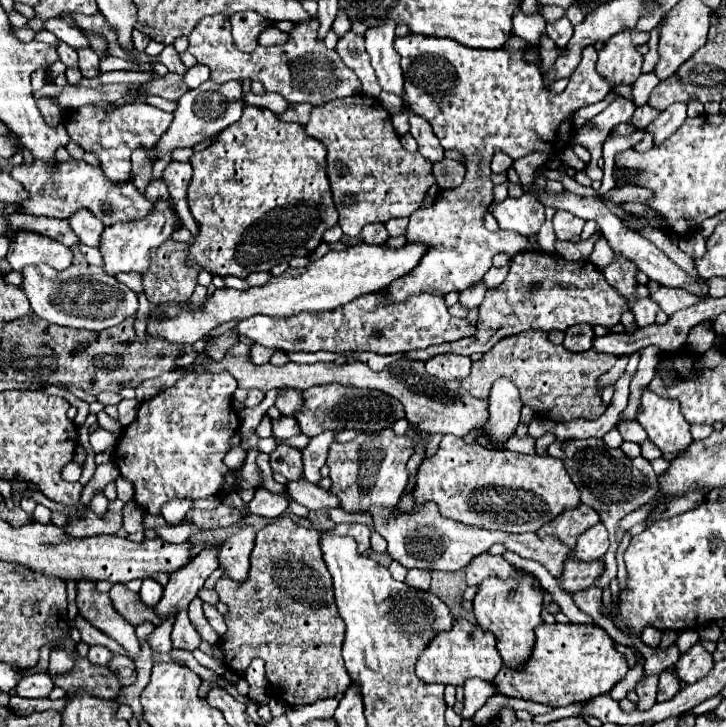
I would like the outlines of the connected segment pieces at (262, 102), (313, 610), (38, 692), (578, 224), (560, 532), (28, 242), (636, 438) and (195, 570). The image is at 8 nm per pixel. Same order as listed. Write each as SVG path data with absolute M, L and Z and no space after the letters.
M252 92L244 94L244 102L252 104L252 106L264 106L264 108L272 110L274 114L282 114L288 108L288 102L280 94L272 94L272 92L266 92L266 94L252 94Z
M288 516L276 518L256 536L254 550L250 554L248 580L239 583L227 580L231 578L224 575L214 586L220 601L228 606L228 614L224 616L228 632L220 638L226 668L244 676L248 664L254 658L262 658L266 662L266 676L272 692L276 696L282 694L282 700L286 694L290 694L290 704L314 704L324 698L334 698L338 692L344 692L344 688L352 684L340 654L340 644L344 642L344 620L340 620L340 614L336 612L332 576L328 576L318 540L318 530L302 528Z
M46 674L24 676L16 686L16 696L20 698L46 698L54 688L52 680Z
M558 210L554 214L554 232L558 240L572 240L580 236L582 228L584 228L584 220L580 220L578 216L572 216L564 210Z
M580 504L580 508L570 508L568 512L564 512L564 516L552 520L552 524L544 524L544 528L540 528L536 534L538 536L554 534L568 548L574 548L578 536L598 522L600 522L600 516L596 516L596 512L592 508Z
M24 230L18 232L10 242L6 260L12 264L16 272L20 272L28 264L40 264L40 262L56 270L66 270L72 264L72 250L48 236Z
M620 420L616 428L620 430L622 438L628 440L628 442L640 444L640 442L646 440L646 432L644 432L644 428L640 428L640 424L636 420Z
M204 550L196 554L180 572L170 576L168 586L164 588L164 596L156 606L156 612L160 616L168 616L172 612L180 612L188 608L190 600L198 596L198 590L204 586L206 578L218 568L218 550Z

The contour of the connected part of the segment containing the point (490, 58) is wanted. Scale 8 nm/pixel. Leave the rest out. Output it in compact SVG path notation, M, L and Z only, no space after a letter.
M410 32L408 36L396 38L394 48L402 56L402 70L404 70L404 104L406 110L422 116L438 136L444 150L460 150L466 158L466 178L462 186L454 190L442 190L436 202L430 208L420 208L410 216L410 224L406 228L408 242L428 244L428 254L422 256L420 264L406 276L394 280L388 286L388 296L394 302L402 302L412 294L436 294L446 296L448 292L462 292L482 280L482 276L492 268L492 256L498 252L516 256L526 250L540 252L536 242L530 242L526 236L518 232L490 232L484 228L484 214L490 206L492 198L492 180L490 180L490 160L496 152L506 152L512 160L522 158L530 152L544 152L548 156L556 156L562 148L568 146L572 138L572 114L588 104L596 104L603 100L611 91L609 81L602 78L596 71L598 52L594 46L584 48L582 62L578 64L576 72L568 78L568 86L562 94L554 94L542 86L542 72L538 66L528 64L524 60L524 40L518 36L510 36L506 46L500 50L476 50L462 44L456 44L448 38L430 38Z

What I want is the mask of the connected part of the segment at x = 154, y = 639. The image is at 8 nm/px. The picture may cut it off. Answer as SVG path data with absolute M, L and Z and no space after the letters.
M176 614L168 616L168 618L166 618L166 624L154 628L154 632L148 636L148 644L152 646L154 652L160 652L160 654L168 654L168 652L170 652L170 646L172 646L170 630L172 630L174 620L176 620Z

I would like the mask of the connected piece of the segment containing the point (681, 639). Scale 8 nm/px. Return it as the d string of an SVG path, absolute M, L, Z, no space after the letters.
M682 630L680 634L678 634L678 640L676 640L676 644L678 644L678 648L680 648L680 654L684 654L692 646L692 644L696 644L698 642L698 632L696 630Z

